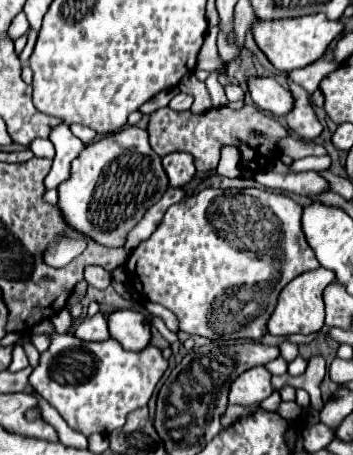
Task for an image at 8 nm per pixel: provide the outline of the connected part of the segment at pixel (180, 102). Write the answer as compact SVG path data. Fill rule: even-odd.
M179 92L179 94L175 94L175 96L171 98L169 108L171 108L171 110L181 112L181 110L189 110L189 108L191 108L191 104L193 104L193 98L191 98L191 96L187 96L187 94L183 94L183 92Z

